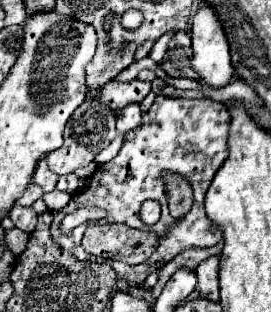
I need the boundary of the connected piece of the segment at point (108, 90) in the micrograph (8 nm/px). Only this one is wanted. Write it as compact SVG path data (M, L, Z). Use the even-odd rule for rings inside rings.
M112 80L100 88L98 100L114 112L116 118L122 116L122 108L128 104L140 104L150 92L150 82L132 80L132 82L118 82Z

